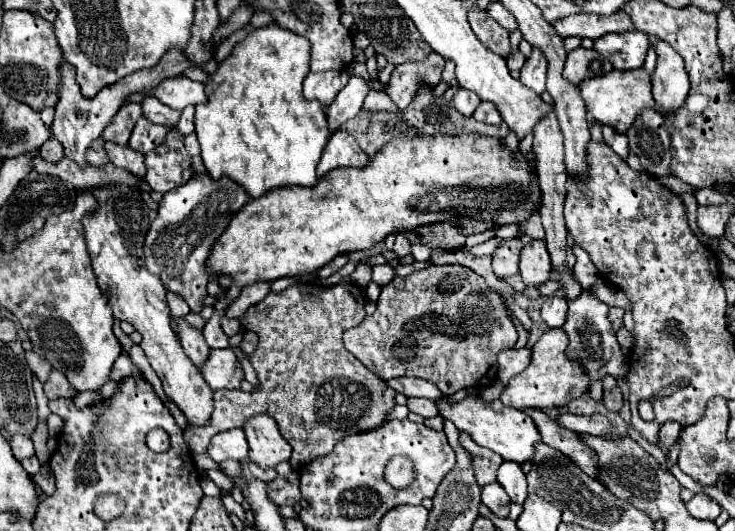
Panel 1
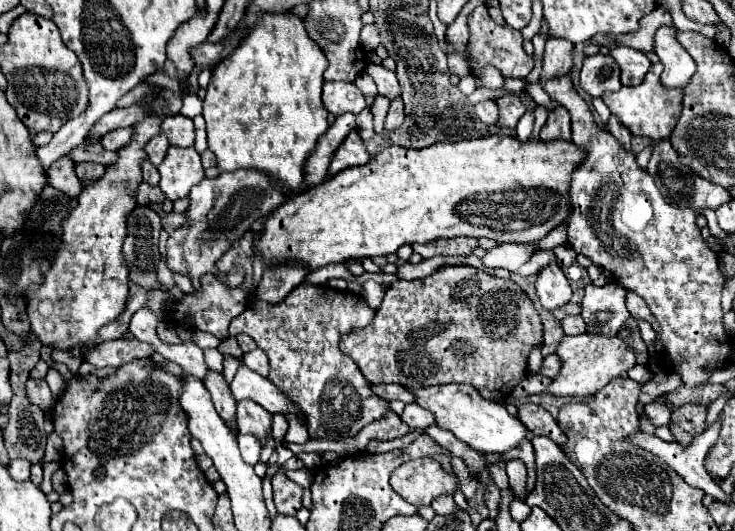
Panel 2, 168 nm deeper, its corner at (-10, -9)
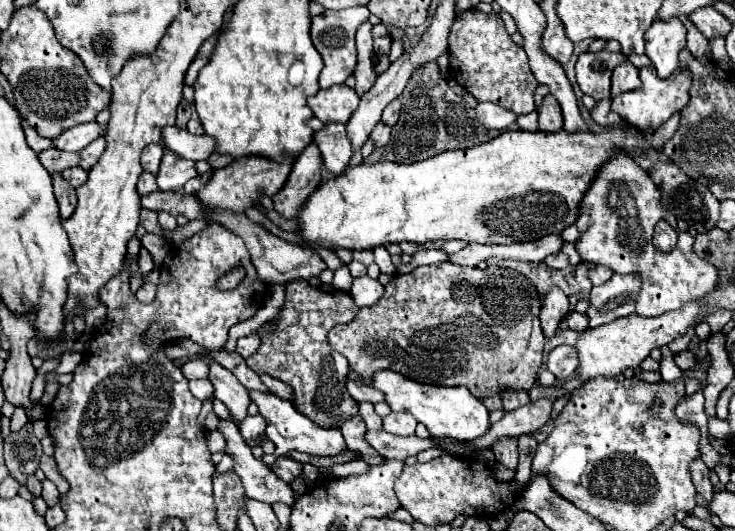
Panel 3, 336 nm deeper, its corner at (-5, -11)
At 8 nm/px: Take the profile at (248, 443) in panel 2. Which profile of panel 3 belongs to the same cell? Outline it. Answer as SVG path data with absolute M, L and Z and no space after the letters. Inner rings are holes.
M257 414L257 416L247 416L247 418L241 422L239 432L241 432L241 436L243 436L245 440L257 438L261 432L265 432L265 420L263 420L263 416L261 416L261 414Z

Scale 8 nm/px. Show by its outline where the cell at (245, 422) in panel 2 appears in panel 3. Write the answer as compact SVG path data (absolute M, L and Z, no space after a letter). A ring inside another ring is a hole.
M217 362L209 364L209 380L215 388L215 398L221 400L229 412L243 420L247 416L247 406L249 406L249 392L247 388L223 366Z

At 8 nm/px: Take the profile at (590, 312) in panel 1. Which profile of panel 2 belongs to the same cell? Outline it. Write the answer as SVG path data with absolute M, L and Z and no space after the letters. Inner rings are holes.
M610 282L604 286L588 284L584 292L586 294L580 304L580 316L586 322L586 332L614 336L620 326L630 318L630 312L624 304L626 290L620 284Z

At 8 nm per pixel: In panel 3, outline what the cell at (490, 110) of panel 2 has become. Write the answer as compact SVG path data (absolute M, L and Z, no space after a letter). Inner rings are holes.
M483 102L475 108L475 114L477 118L481 120L481 124L485 128L497 128L497 130L505 130L505 128L511 128L517 120L517 114L493 104L493 102Z

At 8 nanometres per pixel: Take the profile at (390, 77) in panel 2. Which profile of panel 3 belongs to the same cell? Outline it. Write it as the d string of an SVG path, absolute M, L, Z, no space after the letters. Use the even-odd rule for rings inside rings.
M393 100L385 110L383 110L383 122L389 124L389 126L395 126L397 124L397 118L399 118L399 110L401 110L401 104L399 100Z

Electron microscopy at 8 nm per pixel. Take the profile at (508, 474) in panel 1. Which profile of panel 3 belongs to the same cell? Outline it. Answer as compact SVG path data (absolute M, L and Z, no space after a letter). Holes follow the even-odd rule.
M503 436L499 440L493 442L491 446L497 462L505 464L507 468L517 468L517 438L511 438L511 436Z

